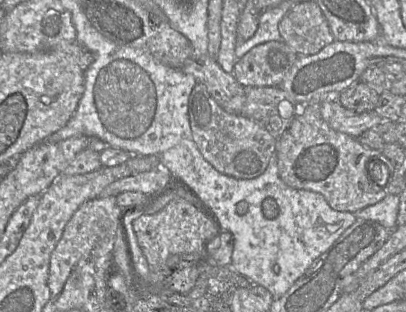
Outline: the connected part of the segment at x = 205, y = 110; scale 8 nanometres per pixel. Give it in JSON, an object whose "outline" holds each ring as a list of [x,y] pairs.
{"outline":[[[196,82],[189,96],[189,121],[192,137],[204,159],[217,171],[236,179],[262,175],[276,153],[277,140],[256,121],[224,110],[202,83]]]}

